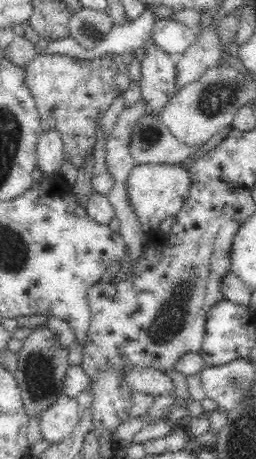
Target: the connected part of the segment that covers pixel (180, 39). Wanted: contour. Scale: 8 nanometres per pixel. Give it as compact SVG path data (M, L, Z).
M170 18L159 19L154 22L153 32L150 37L152 42L169 56L183 55L197 38L195 29L179 23Z

